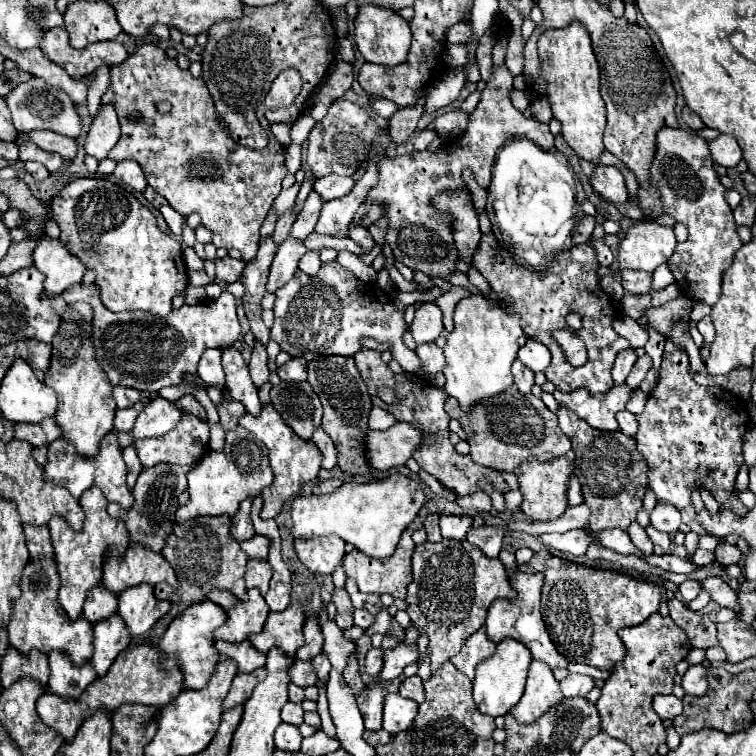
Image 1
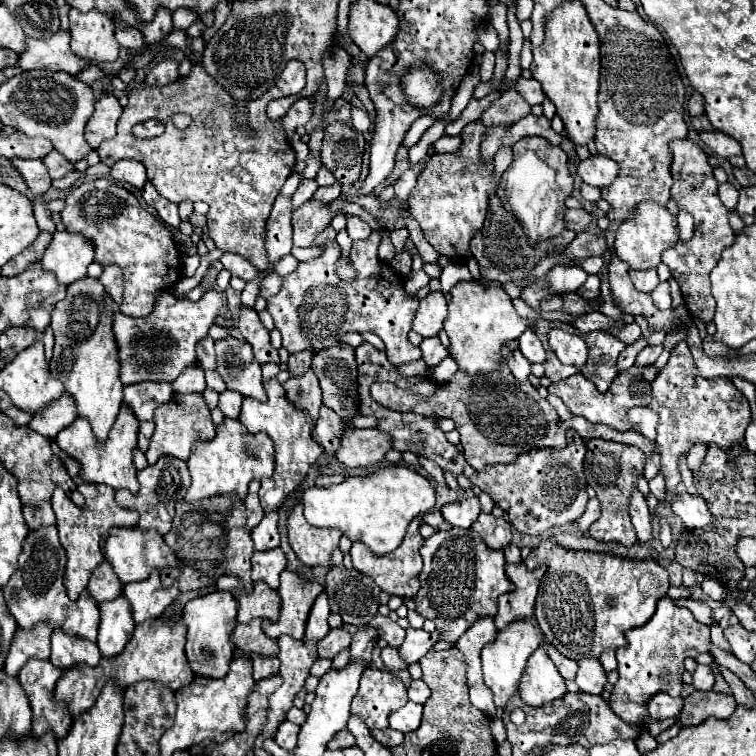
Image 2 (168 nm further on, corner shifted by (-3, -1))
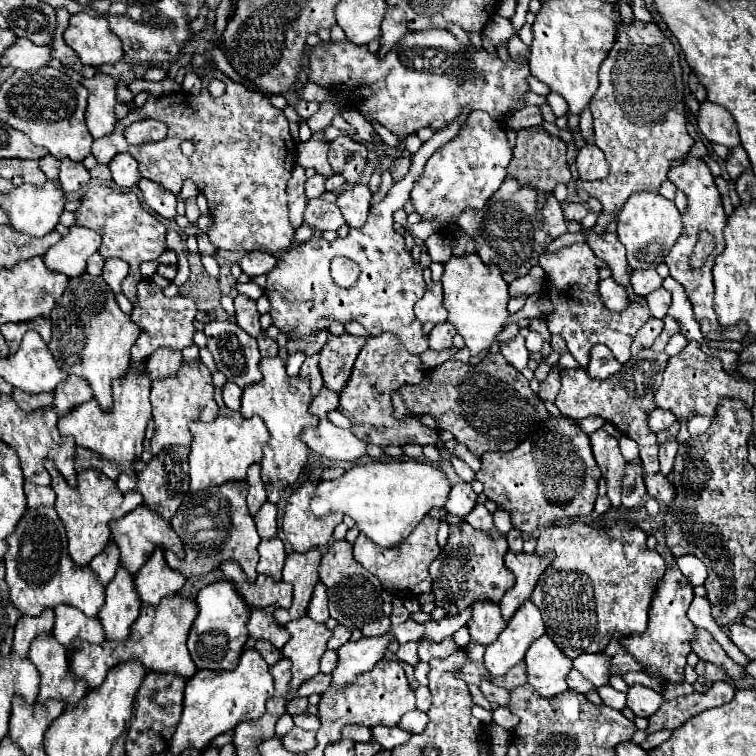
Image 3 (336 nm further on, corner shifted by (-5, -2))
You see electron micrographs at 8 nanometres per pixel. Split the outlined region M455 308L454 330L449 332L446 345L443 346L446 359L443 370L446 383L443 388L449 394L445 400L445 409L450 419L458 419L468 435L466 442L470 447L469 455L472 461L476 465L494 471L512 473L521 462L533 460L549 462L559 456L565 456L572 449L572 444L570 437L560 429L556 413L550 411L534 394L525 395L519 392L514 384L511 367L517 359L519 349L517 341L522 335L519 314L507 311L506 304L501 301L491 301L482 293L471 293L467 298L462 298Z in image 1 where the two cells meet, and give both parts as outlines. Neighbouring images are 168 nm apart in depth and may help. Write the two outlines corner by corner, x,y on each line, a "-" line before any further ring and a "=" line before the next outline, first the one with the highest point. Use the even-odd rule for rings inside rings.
471,293
467,298
462,298
455,308
454,330
449,332
450,334
446,337
446,345
443,346
446,359
443,370
446,383
443,388
449,397
456,398
462,409
467,411
473,407
474,403
479,403
479,400
496,396
514,385
511,367
514,360
517,359
519,349
517,341
522,335
521,321
518,313
507,311
506,304
501,301
491,301
482,293
=
515,384
496,396
479,400
467,411
462,409
456,398
448,397
445,409
450,419
458,419
468,435
466,442
470,447
472,461
494,471
512,473
521,462
549,462
565,456
572,449
570,437
560,429
556,413
550,411
534,394
519,392

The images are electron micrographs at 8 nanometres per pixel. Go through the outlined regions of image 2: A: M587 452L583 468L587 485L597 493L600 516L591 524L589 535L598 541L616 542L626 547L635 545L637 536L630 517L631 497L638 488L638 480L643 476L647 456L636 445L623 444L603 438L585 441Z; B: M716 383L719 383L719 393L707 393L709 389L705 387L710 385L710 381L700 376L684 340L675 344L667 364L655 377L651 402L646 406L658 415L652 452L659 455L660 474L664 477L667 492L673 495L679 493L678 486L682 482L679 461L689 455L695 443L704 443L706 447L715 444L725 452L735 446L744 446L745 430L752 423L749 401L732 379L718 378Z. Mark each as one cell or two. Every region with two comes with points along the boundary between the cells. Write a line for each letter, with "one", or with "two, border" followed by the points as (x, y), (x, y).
A: one
B: one

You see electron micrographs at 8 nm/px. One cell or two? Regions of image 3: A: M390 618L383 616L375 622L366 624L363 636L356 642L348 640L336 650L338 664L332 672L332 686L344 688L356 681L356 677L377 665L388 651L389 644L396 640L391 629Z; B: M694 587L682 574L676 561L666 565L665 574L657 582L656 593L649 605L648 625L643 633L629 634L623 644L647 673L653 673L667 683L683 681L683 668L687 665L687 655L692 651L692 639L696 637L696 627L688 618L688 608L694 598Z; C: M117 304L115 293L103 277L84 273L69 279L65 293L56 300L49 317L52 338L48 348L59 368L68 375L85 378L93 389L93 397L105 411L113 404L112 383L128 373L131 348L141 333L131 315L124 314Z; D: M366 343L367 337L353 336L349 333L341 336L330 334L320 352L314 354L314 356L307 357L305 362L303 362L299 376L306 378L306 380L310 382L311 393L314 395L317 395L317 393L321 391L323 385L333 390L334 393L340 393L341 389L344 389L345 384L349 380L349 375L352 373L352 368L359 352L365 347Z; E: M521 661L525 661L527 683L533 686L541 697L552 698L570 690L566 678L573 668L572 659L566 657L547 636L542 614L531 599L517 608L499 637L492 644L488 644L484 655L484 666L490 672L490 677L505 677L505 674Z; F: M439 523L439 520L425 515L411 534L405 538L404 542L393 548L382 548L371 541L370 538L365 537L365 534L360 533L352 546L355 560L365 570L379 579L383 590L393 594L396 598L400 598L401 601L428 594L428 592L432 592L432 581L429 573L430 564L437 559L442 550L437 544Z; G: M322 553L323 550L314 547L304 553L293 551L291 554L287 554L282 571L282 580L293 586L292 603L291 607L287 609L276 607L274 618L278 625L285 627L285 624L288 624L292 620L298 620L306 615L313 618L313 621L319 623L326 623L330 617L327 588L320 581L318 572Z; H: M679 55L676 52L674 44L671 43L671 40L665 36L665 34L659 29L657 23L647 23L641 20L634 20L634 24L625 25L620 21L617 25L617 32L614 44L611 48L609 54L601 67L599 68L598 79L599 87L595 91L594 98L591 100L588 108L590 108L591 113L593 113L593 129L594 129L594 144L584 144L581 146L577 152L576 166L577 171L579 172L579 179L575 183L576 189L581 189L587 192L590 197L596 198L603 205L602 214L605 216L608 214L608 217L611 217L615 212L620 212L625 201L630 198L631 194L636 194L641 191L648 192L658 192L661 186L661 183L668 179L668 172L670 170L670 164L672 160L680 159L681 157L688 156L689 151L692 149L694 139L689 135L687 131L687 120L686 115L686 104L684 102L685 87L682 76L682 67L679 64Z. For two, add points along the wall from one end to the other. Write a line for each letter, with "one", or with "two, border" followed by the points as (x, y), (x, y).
A: two, border (390, 627), (380, 636), (363, 636)
B: one
C: one
D: two, border (318, 353), (318, 366), (324, 384)
E: two, border (545, 633), (540, 635), (527, 648), (524, 660)
F: one
G: two, border (319, 580), (314, 585), (306, 608), (307, 614)
H: two, border (595, 143), (608, 164), (608, 173), (599, 179), (579, 179)

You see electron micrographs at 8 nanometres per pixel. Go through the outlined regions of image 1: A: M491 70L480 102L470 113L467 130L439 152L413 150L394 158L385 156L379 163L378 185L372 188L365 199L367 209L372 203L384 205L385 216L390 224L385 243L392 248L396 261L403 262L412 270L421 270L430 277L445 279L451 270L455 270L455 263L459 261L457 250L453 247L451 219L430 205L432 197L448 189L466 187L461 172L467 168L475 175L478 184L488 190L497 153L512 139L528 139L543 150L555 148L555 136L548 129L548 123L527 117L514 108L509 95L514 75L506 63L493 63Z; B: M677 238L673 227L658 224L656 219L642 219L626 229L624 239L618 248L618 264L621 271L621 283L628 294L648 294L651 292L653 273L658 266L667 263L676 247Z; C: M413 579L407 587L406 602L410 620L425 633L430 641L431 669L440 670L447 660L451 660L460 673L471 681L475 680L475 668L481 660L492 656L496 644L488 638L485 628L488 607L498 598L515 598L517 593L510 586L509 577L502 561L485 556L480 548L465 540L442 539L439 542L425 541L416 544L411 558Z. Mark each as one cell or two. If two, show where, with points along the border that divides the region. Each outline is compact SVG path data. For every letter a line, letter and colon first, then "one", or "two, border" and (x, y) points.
A: one
B: two, border (621, 271), (627, 268), (652, 273)
C: two, border (484, 625), (474, 631), (463, 642), (451, 659)

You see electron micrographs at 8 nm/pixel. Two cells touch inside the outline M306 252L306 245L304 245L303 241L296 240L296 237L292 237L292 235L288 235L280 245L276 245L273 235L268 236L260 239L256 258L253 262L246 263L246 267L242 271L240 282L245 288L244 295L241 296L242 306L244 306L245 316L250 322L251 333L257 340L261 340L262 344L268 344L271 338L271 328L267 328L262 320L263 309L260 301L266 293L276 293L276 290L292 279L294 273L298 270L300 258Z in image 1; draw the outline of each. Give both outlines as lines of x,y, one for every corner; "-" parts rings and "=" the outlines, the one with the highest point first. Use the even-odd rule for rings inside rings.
273,235
260,239
256,258
253,262
246,263
240,277
240,282
245,288
244,295
241,296
242,306
250,322
251,333
265,345
271,338
271,328
267,328
262,320
263,309
260,301
267,293
266,283
276,251
277,245
=
288,235
284,242
277,245
266,283
267,293
276,293
276,290
292,279
298,270
300,258
306,252
306,245
303,241
296,240
296,237
292,237
292,235

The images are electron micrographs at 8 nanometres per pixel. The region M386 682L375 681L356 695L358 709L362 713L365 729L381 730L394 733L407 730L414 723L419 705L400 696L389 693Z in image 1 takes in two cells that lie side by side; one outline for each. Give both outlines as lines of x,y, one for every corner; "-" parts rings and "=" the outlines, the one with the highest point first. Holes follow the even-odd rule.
375,681
356,695
358,709
362,713
365,729
381,730
383,725
383,707
386,696
389,696
386,682
=
389,693
383,707
383,725
386,732
394,733
407,730
414,723
419,705
400,696
399,693

